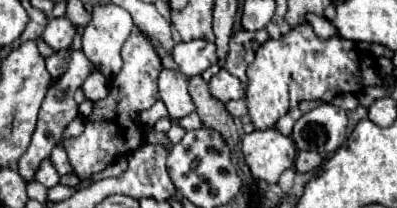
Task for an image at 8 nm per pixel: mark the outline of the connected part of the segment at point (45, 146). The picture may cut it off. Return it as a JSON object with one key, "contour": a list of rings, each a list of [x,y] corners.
{"contour":[[[76,50],[76,52],[72,52],[72,58],[68,62],[68,70],[64,72],[64,76],[56,82],[56,86],[52,86],[46,92],[46,98],[44,98],[42,108],[40,108],[40,114],[38,114],[36,130],[32,134],[32,142],[30,142],[26,154],[18,162],[18,174],[24,178],[24,182],[34,182],[34,174],[36,174],[36,170],[40,166],[40,160],[30,160],[30,158],[46,158],[50,154],[50,150],[56,146],[56,142],[62,138],[64,128],[78,116],[78,104],[74,102],[74,92],[84,84],[84,80],[94,70],[96,70],[96,66],[80,50]]]}

